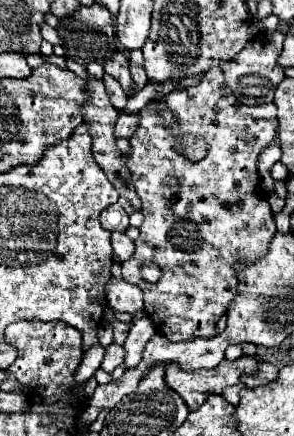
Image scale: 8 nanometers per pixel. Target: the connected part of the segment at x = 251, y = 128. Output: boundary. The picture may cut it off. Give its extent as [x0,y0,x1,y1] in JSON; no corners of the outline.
[121,67,277,341]

